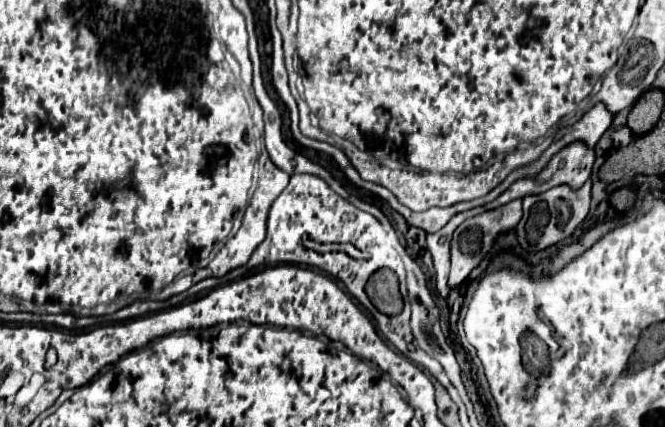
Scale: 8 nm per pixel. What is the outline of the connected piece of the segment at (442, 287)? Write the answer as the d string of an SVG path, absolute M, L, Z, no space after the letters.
M456 215L436 233L426 235L426 245L434 259L436 290L442 297L448 297L448 269L450 269L450 239L458 223L464 219L456 219Z

